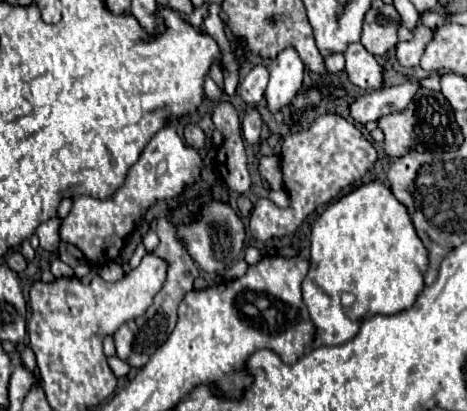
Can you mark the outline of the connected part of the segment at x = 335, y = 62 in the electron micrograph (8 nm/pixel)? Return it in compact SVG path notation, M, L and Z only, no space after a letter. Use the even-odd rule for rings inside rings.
M330 54L326 58L326 68L328 68L328 74L340 74L344 70L342 54Z

